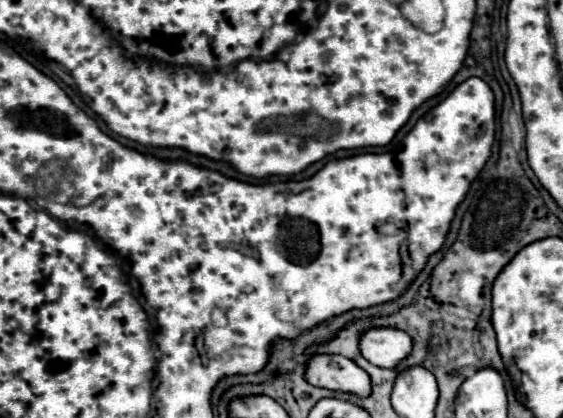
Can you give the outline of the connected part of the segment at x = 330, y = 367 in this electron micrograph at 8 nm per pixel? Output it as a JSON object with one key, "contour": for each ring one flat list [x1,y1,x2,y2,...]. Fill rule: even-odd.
{"contour":[[312,355,306,361,306,381,314,387,348,391,356,395,370,393,370,377,354,361,342,355]]}

